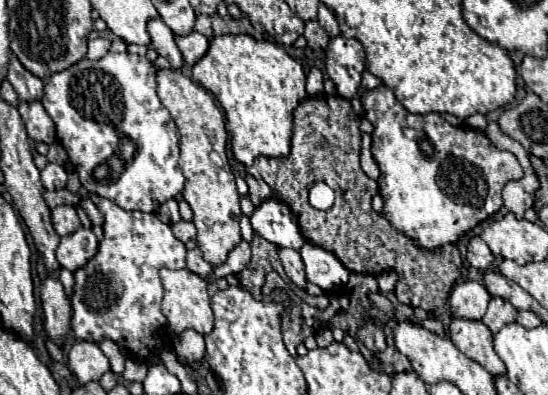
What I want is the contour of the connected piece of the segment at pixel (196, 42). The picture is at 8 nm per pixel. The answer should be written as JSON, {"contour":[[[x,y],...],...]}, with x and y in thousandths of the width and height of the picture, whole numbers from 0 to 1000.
{"contour":[[[350,78],[339,94],[321,94],[321,114],[343,165],[354,165],[358,154],[365,154],[380,129],[380,99],[358,78]]]}

